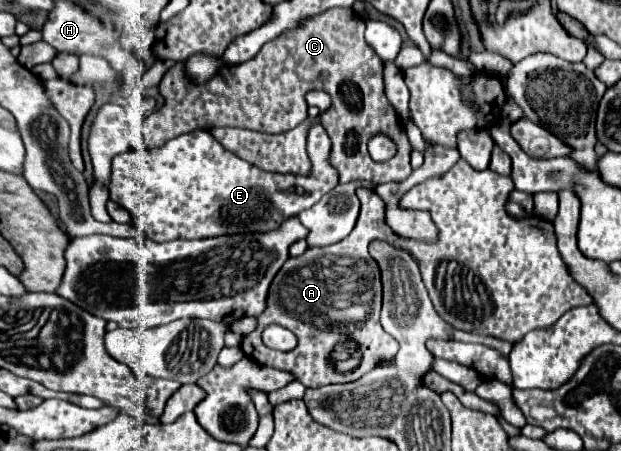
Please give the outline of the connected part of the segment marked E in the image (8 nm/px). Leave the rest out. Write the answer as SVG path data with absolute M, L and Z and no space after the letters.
M314 122L308 130L308 138L306 138L306 150L308 150L308 156L312 160L312 170L308 176L300 176L300 174L278 174L278 172L266 172L266 170L260 170L256 166L252 166L250 162L238 158L236 154L228 152L220 142L216 142L216 138L208 132L208 130L194 130L194 132L188 132L184 136L178 136L178 138L172 138L170 142L166 142L164 146L160 148L154 148L154 150L144 150L144 152L136 152L136 150L130 150L130 152L124 152L120 156L116 156L112 160L112 176L110 176L110 200L114 200L116 204L120 204L122 208L126 208L130 214L132 214L132 226L142 230L144 236L140 238L150 238L150 240L156 240L156 242L168 242L170 240L176 240L176 238L184 238L184 240L194 240L194 238L212 238L212 236L228 236L228 234L246 234L246 232L272 232L276 230L288 216L296 216L300 214L302 210L314 206L326 192L330 192L336 184L338 184L338 174L336 170L330 166L328 162L328 154L330 154L330 138L326 134L326 130L322 128L320 122Z

